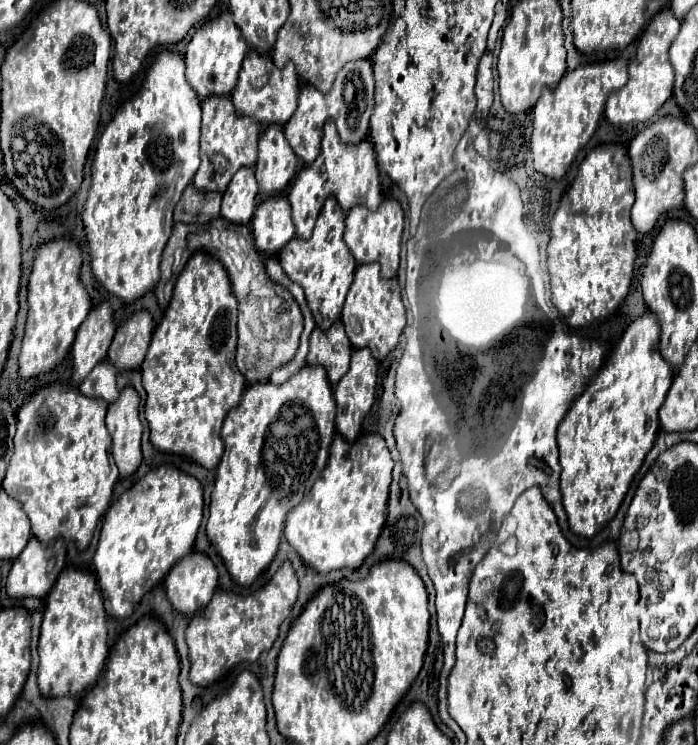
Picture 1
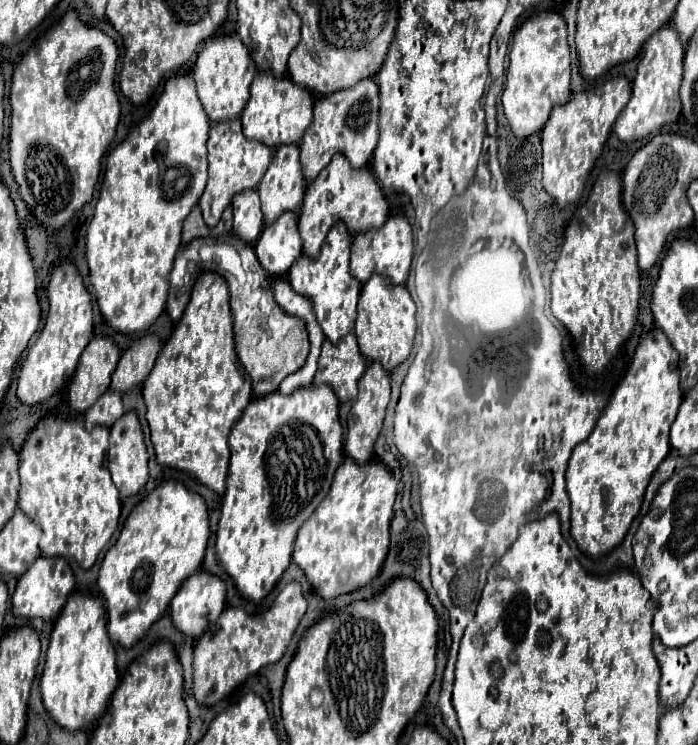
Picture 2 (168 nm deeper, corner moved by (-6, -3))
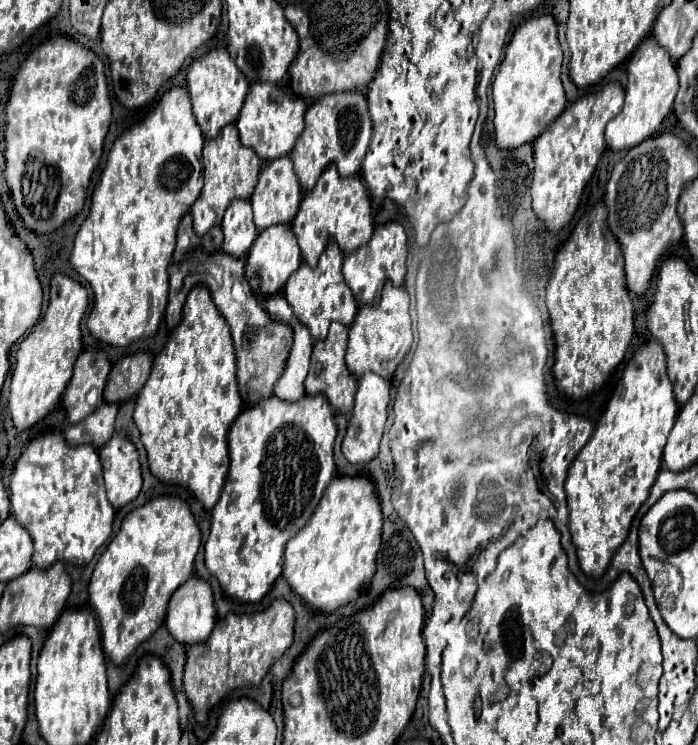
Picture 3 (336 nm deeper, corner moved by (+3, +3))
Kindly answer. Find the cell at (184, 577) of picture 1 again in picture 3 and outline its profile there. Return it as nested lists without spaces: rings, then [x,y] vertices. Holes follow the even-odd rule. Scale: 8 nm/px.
[[[192,576],[186,580],[168,602],[166,628],[174,640],[182,644],[204,642],[216,622],[214,594],[206,580]]]

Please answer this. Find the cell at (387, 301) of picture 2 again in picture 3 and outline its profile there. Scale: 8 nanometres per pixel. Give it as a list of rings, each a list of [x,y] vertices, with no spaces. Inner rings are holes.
[[[384,284],[382,296],[378,304],[358,308],[358,314],[350,328],[346,366],[358,378],[366,370],[390,380],[396,366],[402,362],[406,352],[412,346],[412,330],[410,330],[410,314],[408,314],[408,294],[404,286],[396,288],[392,284]]]

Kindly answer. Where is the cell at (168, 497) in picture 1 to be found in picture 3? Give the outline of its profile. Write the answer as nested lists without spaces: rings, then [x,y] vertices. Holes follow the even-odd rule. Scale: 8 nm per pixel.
[[[158,496],[144,506],[134,508],[122,522],[120,532],[108,542],[100,554],[90,578],[90,604],[102,628],[102,646],[114,664],[126,662],[136,646],[148,640],[164,622],[166,606],[172,592],[194,574],[194,558],[200,548],[200,528],[190,512],[190,504],[178,496]]]

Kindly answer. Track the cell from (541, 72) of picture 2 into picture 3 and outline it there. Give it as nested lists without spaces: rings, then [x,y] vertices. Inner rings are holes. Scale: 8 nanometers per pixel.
[[[546,14],[546,16],[534,16],[524,24],[520,24],[514,30],[512,40],[504,50],[504,60],[500,62],[500,68],[492,82],[492,100],[496,114],[494,134],[496,134],[496,144],[500,148],[518,148],[526,142],[534,142],[542,134],[542,130],[566,108],[566,96],[560,82],[560,72],[562,72],[562,48],[558,42],[556,20],[550,14]]]

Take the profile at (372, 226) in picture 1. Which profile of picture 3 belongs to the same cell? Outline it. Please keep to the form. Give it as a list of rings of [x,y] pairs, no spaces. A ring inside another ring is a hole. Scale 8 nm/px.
[[[398,222],[378,224],[368,244],[344,254],[342,274],[358,304],[376,304],[376,300],[380,298],[384,280],[390,280],[394,286],[402,286],[404,276],[406,276],[406,232],[404,228]]]

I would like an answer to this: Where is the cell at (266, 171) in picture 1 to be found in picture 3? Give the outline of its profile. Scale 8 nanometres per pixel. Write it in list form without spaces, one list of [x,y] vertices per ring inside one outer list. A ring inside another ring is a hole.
[[[282,156],[280,160],[272,160],[272,164],[266,164],[260,172],[258,184],[254,194],[250,196],[250,204],[254,210],[254,224],[258,230],[264,230],[272,224],[290,224],[292,218],[298,212],[302,200],[302,188],[300,182],[292,170],[292,160],[290,156]]]

